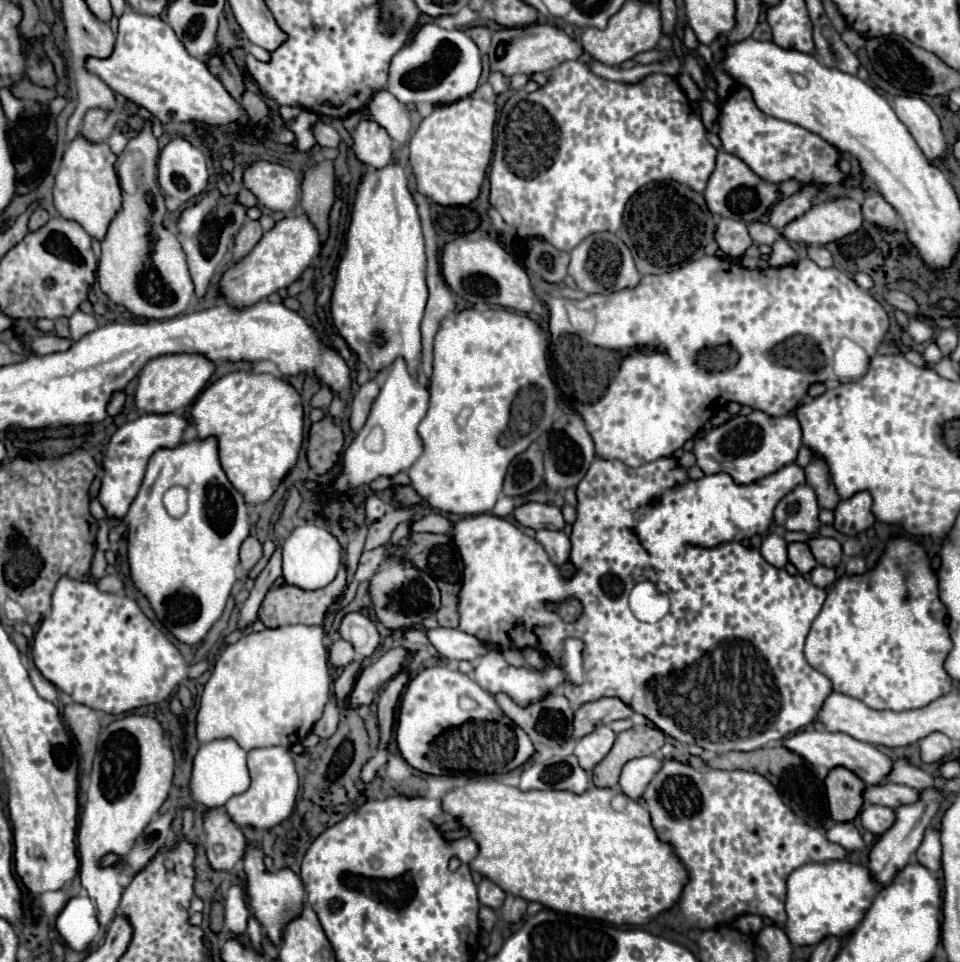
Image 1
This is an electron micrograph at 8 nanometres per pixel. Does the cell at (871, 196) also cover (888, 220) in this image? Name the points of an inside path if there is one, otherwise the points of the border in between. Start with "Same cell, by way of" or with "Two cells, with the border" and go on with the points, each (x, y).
Same cell, by way of (881, 204)

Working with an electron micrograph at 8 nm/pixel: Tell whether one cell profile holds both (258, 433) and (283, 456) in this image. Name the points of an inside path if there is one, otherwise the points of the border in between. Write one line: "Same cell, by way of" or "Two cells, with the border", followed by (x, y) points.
Same cell, by way of (273, 442)

